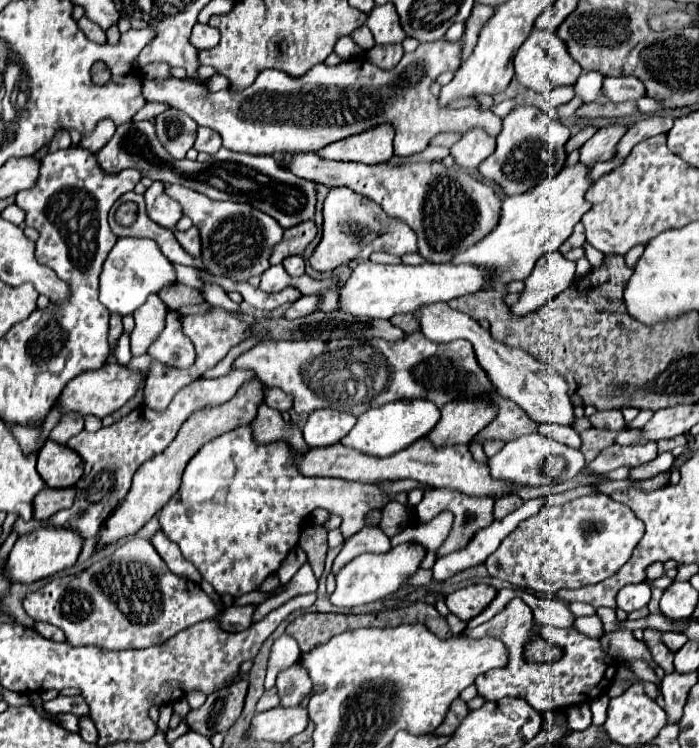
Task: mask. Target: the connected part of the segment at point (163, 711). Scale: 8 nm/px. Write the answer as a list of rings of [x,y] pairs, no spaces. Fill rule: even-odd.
[[[169,703],[169,705],[161,705],[163,708],[159,708],[159,721],[157,722],[157,726],[162,731],[167,731],[169,729],[169,722],[171,719],[171,715],[173,714],[173,704]],[[169,707],[169,708],[164,708]]]

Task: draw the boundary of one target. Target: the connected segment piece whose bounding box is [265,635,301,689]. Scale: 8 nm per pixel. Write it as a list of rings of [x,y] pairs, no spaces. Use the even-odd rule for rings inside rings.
[[[289,635],[279,637],[271,649],[265,689],[271,689],[275,685],[275,677],[279,675],[279,671],[283,671],[283,667],[291,667],[299,659],[299,655],[301,655],[301,649],[293,637],[289,637]]]

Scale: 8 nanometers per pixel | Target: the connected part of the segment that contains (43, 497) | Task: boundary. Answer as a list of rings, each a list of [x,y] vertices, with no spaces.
[[[47,487],[35,497],[33,517],[35,519],[49,519],[53,513],[71,507],[73,499],[75,499],[75,487],[65,487],[65,489]]]

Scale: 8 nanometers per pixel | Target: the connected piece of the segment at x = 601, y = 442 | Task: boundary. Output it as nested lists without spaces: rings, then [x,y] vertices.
[[[594,427],[583,431],[580,433],[583,439],[583,445],[580,450],[585,455],[586,466],[583,469],[585,473],[593,473],[593,471],[589,471],[587,465],[595,459],[595,457],[603,450],[605,447],[611,446],[614,443],[614,439],[620,433],[620,431],[616,432],[608,432],[601,431]]]

